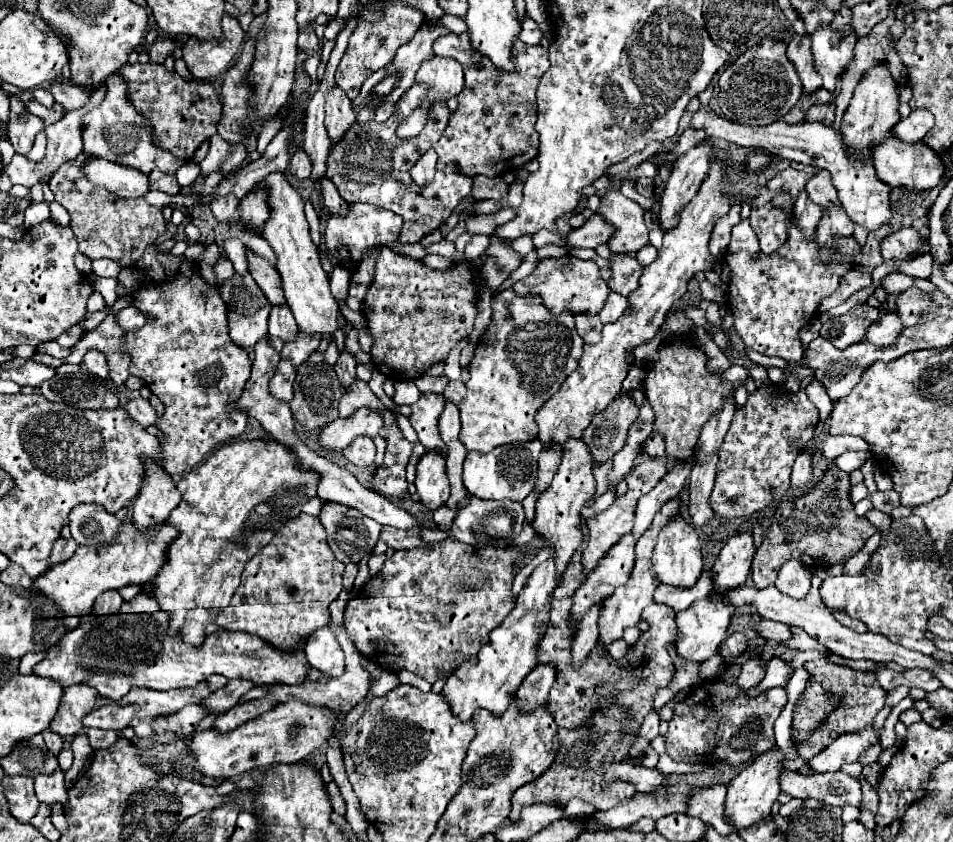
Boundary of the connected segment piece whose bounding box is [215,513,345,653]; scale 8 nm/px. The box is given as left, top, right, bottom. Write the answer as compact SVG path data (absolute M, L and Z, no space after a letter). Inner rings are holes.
M297 515L285 523L269 545L265 545L243 569L237 595L243 603L221 609L215 623L227 631L255 635L283 653L293 653L319 625L329 623L329 603L341 593L341 575L345 565L335 559L327 545L325 529L313 515ZM265 603L265 605L253 605Z

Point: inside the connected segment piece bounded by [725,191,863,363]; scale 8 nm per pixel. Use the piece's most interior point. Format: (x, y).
(772, 297)

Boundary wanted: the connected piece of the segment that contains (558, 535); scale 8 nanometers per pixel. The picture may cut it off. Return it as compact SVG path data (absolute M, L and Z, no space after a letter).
M569 439L565 445L565 451L561 455L561 463L559 469L549 485L549 489L545 493L541 493L537 499L537 507L535 507L535 521L533 527L535 531L547 539L549 545L555 547L555 565L557 571L563 573L573 551L581 545L583 541L583 533L581 533L581 525L579 525L579 515L581 509L589 505L591 497L595 495L595 477L593 477L593 457L589 455L589 447L585 447L583 439Z

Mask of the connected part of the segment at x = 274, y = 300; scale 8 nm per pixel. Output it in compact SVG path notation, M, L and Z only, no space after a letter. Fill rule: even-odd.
M249 251L249 271L273 307L285 303L281 275L275 271L275 267L267 259Z

